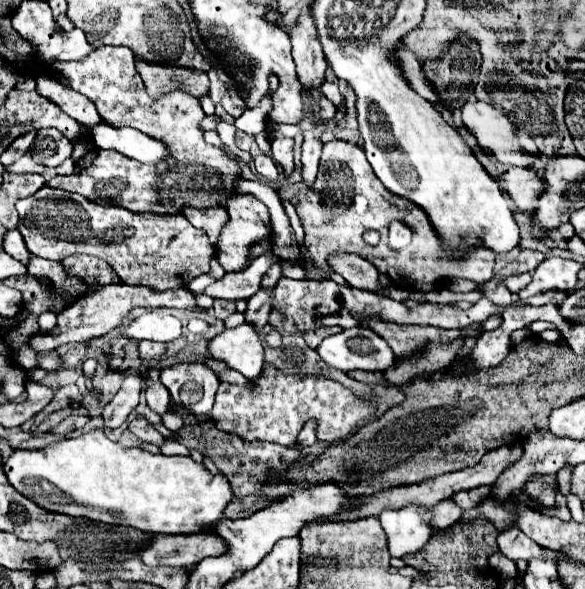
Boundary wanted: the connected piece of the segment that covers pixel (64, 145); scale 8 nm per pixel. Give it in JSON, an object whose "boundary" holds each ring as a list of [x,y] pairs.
{"boundary":[[[41,129],[33,141],[31,157],[37,163],[57,167],[73,153],[73,143],[57,129]]]}

